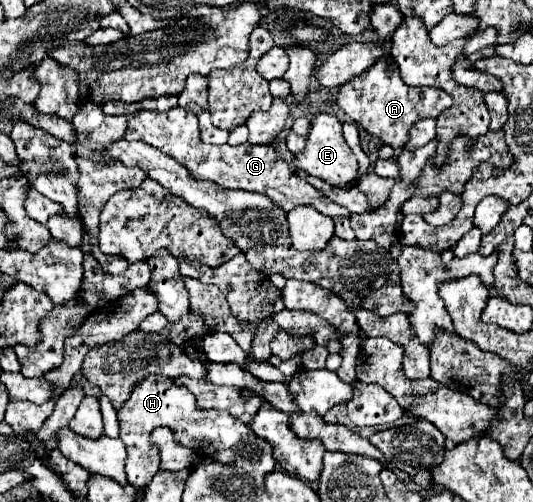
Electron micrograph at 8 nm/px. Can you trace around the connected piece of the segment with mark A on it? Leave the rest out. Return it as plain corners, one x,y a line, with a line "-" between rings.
381,57
371,69
365,69
361,75
341,85
337,95
337,105
367,133
381,139
383,145
401,149
407,143
409,129
415,121
423,117
437,117
441,111
449,109
453,103
451,95
433,87
409,87
401,81
397,63
393,57

